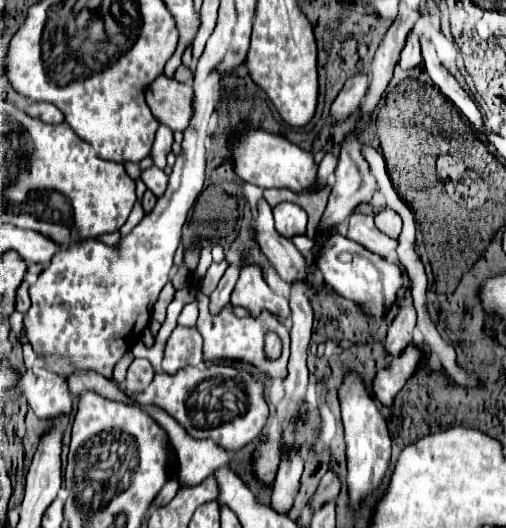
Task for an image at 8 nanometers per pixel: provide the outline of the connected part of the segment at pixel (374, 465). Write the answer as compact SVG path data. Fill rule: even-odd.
M346 370L344 380L338 392L340 398L340 410L342 410L342 422L344 422L344 434L346 434L346 456L348 456L348 490L350 490L350 502L358 502L364 498L364 494L372 492L380 486L388 462L390 462L390 434L386 428L386 420L380 414L372 392L366 388L360 374Z

